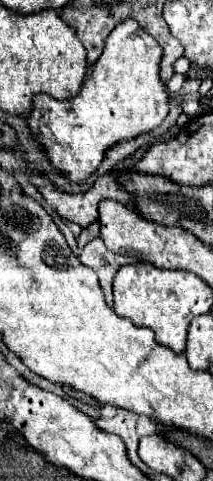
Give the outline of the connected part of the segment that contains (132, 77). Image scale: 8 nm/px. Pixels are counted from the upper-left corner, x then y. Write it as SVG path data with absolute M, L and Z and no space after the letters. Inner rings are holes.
M126 20L126 22L118 24L112 30L112 34L108 36L104 52L98 58L98 62L92 66L92 72L90 72L88 80L84 82L84 86L80 88L78 96L72 96L68 100L56 100L46 94L34 96L32 112L26 118L26 124L28 124L34 140L38 142L38 146L46 152L48 162L58 172L66 174L66 178L70 182L78 184L78 182L86 180L92 172L96 172L104 160L106 150L110 150L112 146L132 140L132 138L138 138L138 136L144 136L160 126L160 122L164 120L164 116L168 114L168 108L172 104L170 96L166 94L166 84L158 76L160 58L162 58L162 48L158 46L158 42L148 38L148 34L144 34L140 30L136 20Z

